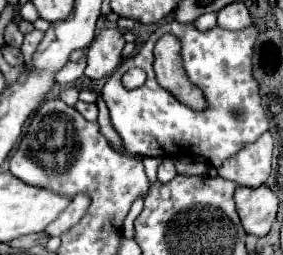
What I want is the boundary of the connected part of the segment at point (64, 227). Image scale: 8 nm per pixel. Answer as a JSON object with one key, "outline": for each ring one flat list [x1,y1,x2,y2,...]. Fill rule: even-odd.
{"outline":[[77,194,73,198,73,202,69,204,69,208,65,210,65,214,61,214,61,218,57,218,57,222,51,222,51,226,45,232,49,236,65,234,69,228,73,228,85,216,89,204,91,204,91,198,87,194]]}

